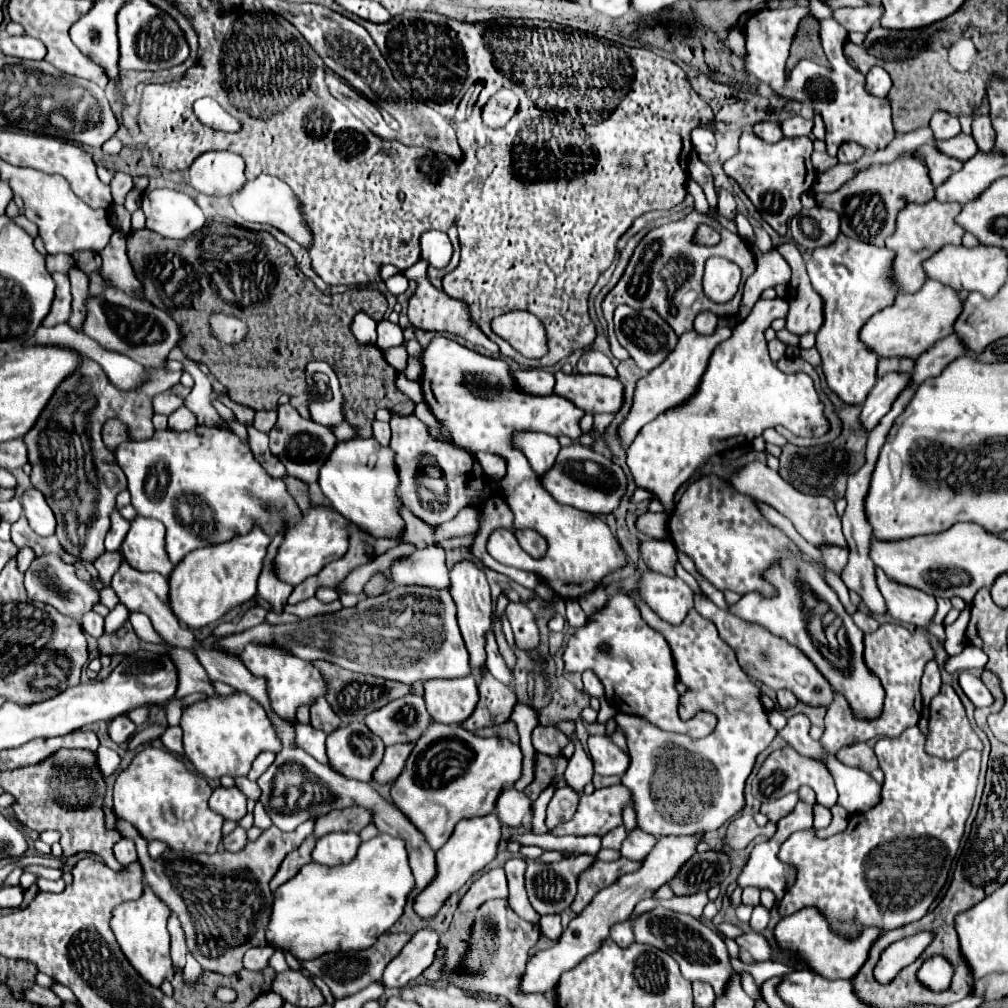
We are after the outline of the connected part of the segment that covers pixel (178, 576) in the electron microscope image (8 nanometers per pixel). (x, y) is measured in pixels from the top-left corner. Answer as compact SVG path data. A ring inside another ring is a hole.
M255 524L245 536L189 552L169 578L169 600L177 618L189 628L201 628L219 620L231 608L251 600L257 594L257 578L269 544L271 536Z

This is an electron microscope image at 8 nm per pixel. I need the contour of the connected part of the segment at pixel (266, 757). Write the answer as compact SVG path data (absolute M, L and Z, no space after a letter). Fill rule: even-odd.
M261 752L261 754L253 760L253 766L251 766L251 772L247 774L247 778L249 778L249 780L257 780L257 778L271 766L273 758L275 758L275 754L271 754L271 752Z

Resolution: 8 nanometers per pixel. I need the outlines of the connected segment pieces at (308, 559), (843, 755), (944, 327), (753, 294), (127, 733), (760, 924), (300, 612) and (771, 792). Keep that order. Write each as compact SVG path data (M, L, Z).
M323 504L313 506L307 514L303 514L303 518L299 518L287 530L285 542L281 544L281 550L275 558L277 576L285 578L285 582L295 586L305 578L317 574L325 564L343 558L349 548L349 526L351 522L341 514L337 514L337 510L333 510L331 506L323 506Z
M855 744L855 746L841 748L841 750L837 752L837 756L839 756L839 760L841 760L843 764L861 768L861 770L865 770L867 774L871 774L877 782L883 783L884 774L879 767L875 754L873 754L873 750L871 750L867 744Z
M927 280L919 292L899 294L893 306L887 306L885 310L873 314L861 328L861 340L867 346L871 346L879 356L885 356L885 358L889 356L917 358L935 342L953 334L953 324L963 310L961 304L963 300L959 298L957 290L937 280Z
M777 250L763 254L757 260L757 270L745 282L739 318L745 320L749 316L749 312L753 310L755 302L761 298L765 288L787 284L789 278L791 278L791 268Z
M121 716L121 718L115 718L109 722L109 736L113 742L121 744L121 742L127 742L131 738L131 734L135 734L135 724L127 718L127 716Z
M759 904L759 906L755 906L753 916L751 916L749 924L751 924L751 928L753 928L753 930L761 932L763 928L767 928L769 920L771 920L771 910L767 910L763 904Z
M309 598L305 602L299 602L297 606L289 606L287 604L285 612L291 612L291 614L295 614L299 618L309 618L309 616L315 616L315 614L321 614L321 612L337 612L341 608L343 608L343 604L339 600L335 600L331 604L323 604L317 598Z
M783 746L781 750L775 750L761 766L761 770L757 772L755 780L753 780L753 796L759 800L777 800L789 792L797 792L799 786L811 786L817 794L817 804L831 808L835 804L837 792L833 786L833 776L829 774L829 770L825 770L823 764L813 762L811 758L801 756L797 750L793 750L791 746Z

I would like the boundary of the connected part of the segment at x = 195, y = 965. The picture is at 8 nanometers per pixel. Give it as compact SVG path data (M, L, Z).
M190 953L186 956L185 970L183 970L183 974L185 974L185 980L189 980L189 982L197 982L197 976L201 974L201 966L199 966L199 962L197 962L194 956Z

